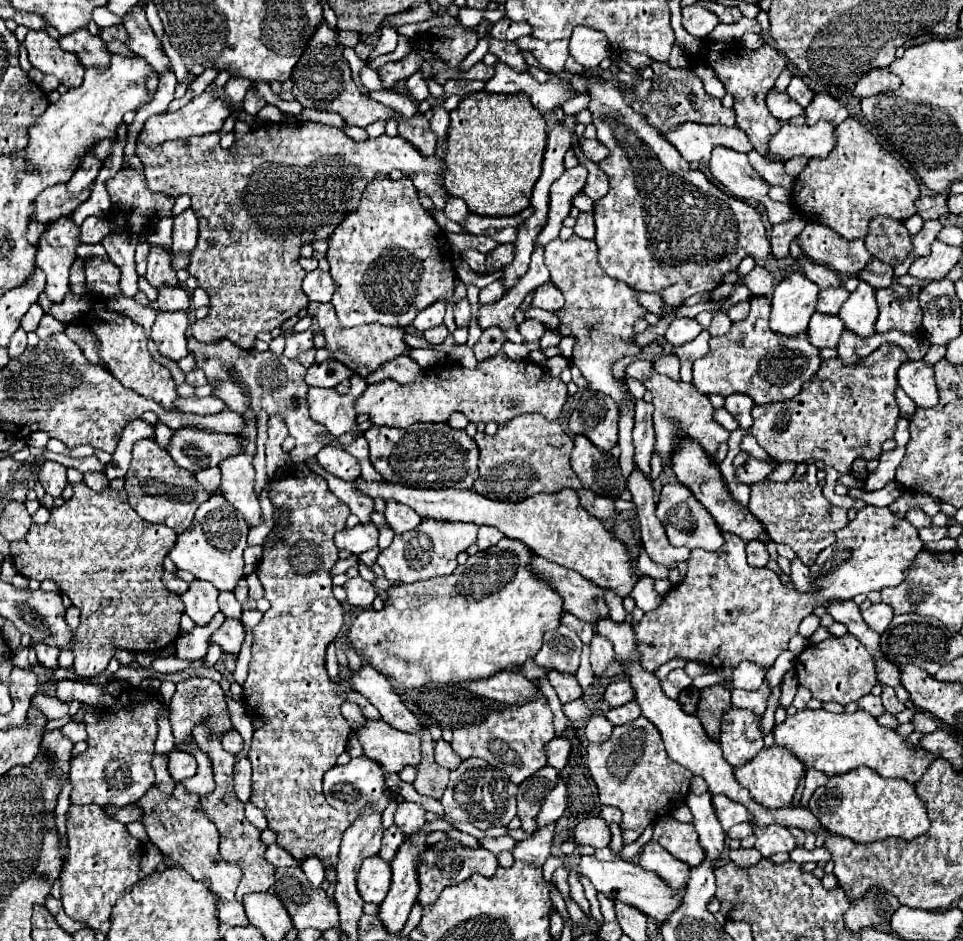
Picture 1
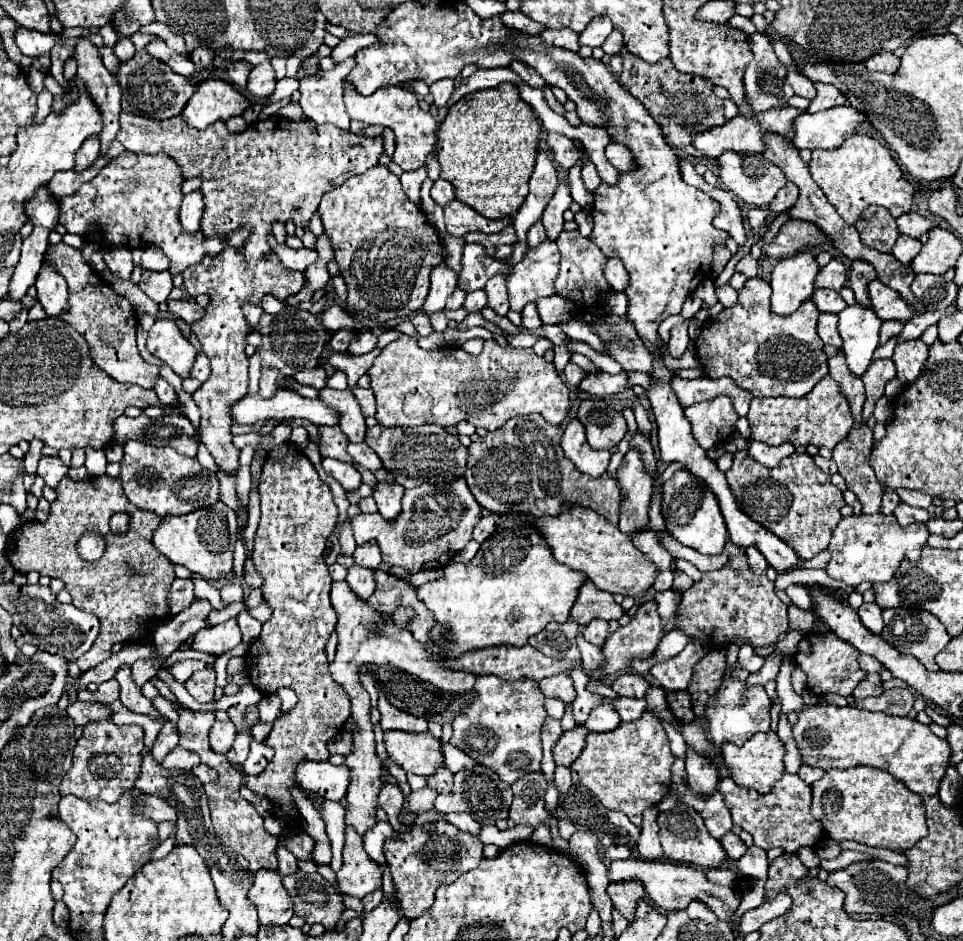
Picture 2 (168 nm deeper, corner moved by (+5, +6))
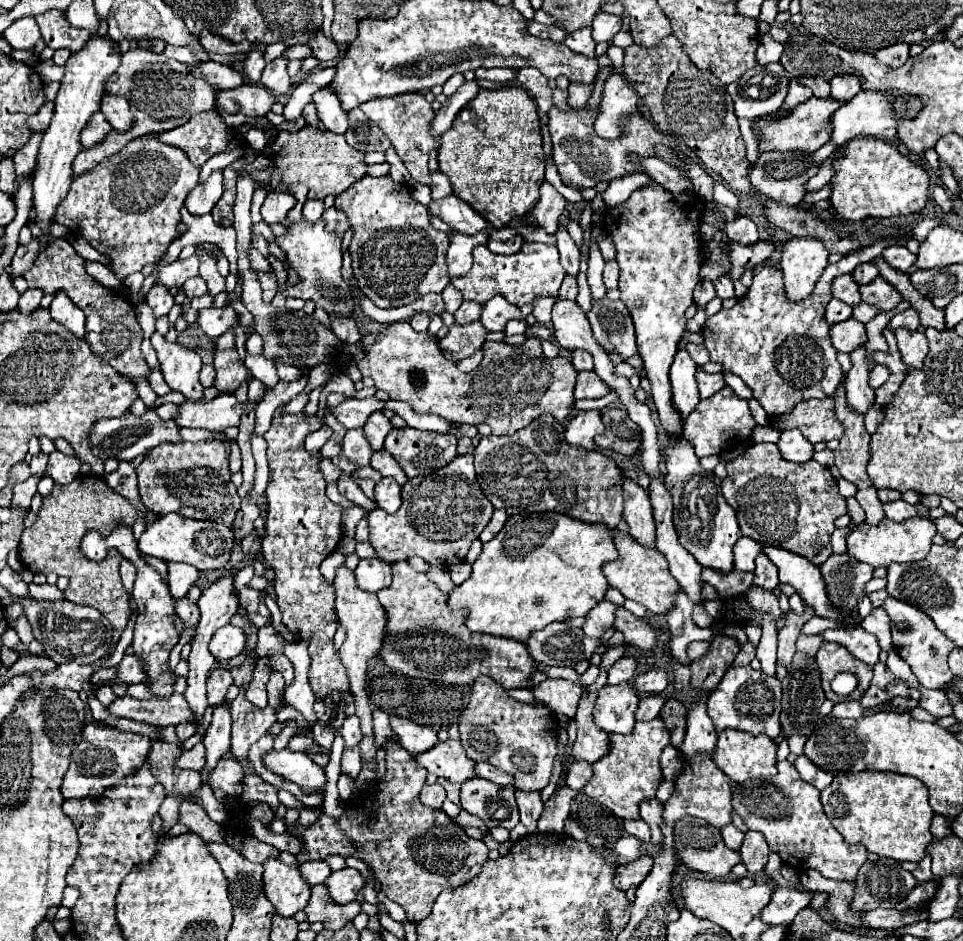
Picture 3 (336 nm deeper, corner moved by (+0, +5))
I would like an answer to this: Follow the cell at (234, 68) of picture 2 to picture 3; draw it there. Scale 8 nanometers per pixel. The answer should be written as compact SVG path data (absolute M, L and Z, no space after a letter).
M253 50L253 52L243 60L243 74L245 74L247 82L257 84L263 68L265 68L265 60L263 60L263 54L257 52L257 50Z

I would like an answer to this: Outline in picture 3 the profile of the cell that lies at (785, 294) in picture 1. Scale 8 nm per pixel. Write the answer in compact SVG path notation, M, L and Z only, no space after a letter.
M793 238L783 246L781 272L785 280L785 298L805 300L827 266L829 252L815 238Z

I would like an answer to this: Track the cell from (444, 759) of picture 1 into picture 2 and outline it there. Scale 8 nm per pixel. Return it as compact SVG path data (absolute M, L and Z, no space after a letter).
M442 743L442 753L444 753L444 765L452 771L452 773L458 773L462 769L472 769L474 765L478 765L474 759L470 759L464 751L456 749L454 745L450 743Z

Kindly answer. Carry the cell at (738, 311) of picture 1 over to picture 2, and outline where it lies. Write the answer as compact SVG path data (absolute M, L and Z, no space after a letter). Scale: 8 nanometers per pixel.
M728 283L722 285L722 287L718 287L718 289L716 289L716 295L718 295L718 301L720 301L724 307L732 307L732 305L736 303L736 297L738 297L736 289L732 289Z

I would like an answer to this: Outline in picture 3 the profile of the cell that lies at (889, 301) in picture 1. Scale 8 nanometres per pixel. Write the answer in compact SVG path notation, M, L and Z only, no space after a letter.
M877 276L869 284L859 286L859 292L861 292L863 302L879 308L881 312L891 312L893 308L897 308L903 302L901 294L889 282L885 282L881 276Z

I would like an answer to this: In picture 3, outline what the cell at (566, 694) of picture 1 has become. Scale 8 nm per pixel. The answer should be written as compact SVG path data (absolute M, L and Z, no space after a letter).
M545 680L533 688L533 694L539 702L551 706L553 710L573 718L583 688L567 680Z

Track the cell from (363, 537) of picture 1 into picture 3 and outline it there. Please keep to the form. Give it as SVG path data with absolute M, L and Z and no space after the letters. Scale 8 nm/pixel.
M465 454L465 456L457 456L451 464L447 464L445 468L441 468L429 476L419 476L419 478L407 480L407 484L403 486L403 504L395 514L387 514L381 508L371 510L367 514L369 542L377 550L381 560L385 560L389 564L407 560L409 556L421 556L427 564L451 568L453 564L459 564L465 560L465 556L471 548L471 542L479 538L481 530L491 520L491 514L493 514L493 506L477 484L477 476L473 470L473 456Z

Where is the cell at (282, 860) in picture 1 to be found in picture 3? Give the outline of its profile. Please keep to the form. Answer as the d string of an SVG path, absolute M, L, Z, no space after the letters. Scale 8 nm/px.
M323 860L299 864L299 870L301 870L303 880L305 880L307 884L321 884L321 882L325 882L327 876L331 874L331 868L329 868L327 862L323 862Z

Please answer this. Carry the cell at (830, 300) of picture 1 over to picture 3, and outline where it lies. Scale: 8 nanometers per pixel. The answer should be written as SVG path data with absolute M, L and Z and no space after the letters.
M831 298L831 302L827 304L827 310L825 310L825 318L829 324L835 324L835 322L843 322L847 318L851 318L851 306L849 304L843 304L843 300L837 300L837 298Z

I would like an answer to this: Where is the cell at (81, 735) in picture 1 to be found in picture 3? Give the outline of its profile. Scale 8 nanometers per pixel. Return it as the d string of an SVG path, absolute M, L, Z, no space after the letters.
M173 692L167 698L155 696L151 700L135 700L131 696L115 698L107 710L119 718L131 718L153 726L175 726L191 720L191 710L181 694Z

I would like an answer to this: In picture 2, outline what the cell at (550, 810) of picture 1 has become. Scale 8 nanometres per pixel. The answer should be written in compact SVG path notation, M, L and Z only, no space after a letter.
M556 767L554 781L556 781L560 793L566 793L572 787L572 771L570 771L570 767Z

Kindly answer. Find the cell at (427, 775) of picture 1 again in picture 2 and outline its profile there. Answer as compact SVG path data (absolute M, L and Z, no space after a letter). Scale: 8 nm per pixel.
M442 767L436 775L428 777L428 787L436 789L438 793L444 793L444 795L450 793L450 789L452 789L452 773L446 767Z

